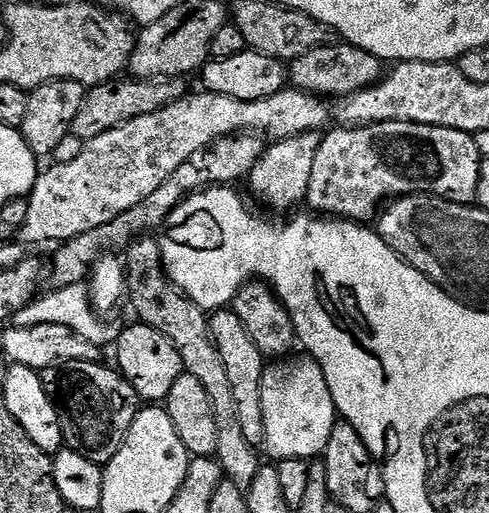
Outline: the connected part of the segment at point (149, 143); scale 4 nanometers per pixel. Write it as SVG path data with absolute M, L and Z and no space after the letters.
M293 85L287 86L286 90L280 93L272 93L272 97L260 97L260 101L236 101L236 97L220 97L205 89L199 92L199 95L187 93L164 109L156 109L154 113L136 117L116 129L108 129L108 133L100 133L100 137L89 140L83 146L76 161L54 163L47 171L45 168L28 196L30 204L20 236L21 242L26 245L61 245L66 240L80 237L100 225L108 225L108 221L120 217L120 213L128 213L132 205L140 205L144 197L152 197L152 192L163 181L168 181L168 177L172 177L172 173L176 173L176 169L180 169L180 165L184 165L184 161L188 161L192 153L212 145L225 135L257 133L267 140L277 141L309 131L321 132L330 119L330 107L326 104L329 102L323 101L317 95L311 95L309 91L300 91Z

